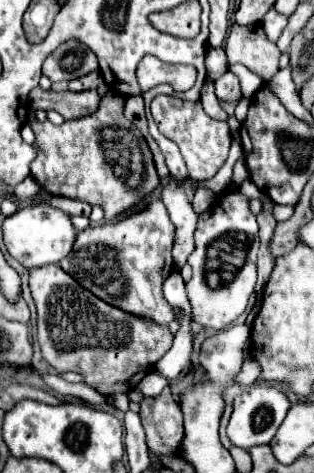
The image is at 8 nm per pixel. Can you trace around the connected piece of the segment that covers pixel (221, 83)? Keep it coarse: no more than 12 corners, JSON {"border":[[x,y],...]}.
{"border":[[225,72],[215,82],[215,96],[223,102],[239,102],[239,80]]}

